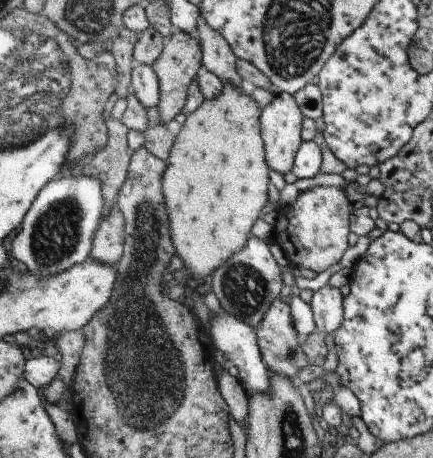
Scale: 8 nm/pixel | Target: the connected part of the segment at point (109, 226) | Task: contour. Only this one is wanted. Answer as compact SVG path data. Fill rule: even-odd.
M118 206L114 207L99 226L91 257L110 266L118 266L125 251L126 228L125 214Z

